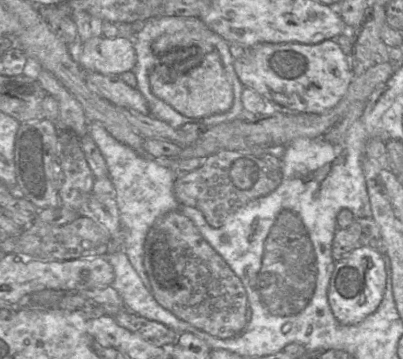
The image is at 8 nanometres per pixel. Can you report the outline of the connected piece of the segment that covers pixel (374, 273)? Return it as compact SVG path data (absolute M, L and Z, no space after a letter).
M359 246L336 262L328 287L328 302L335 318L342 325L355 325L374 313L386 288L387 274L383 255Z

